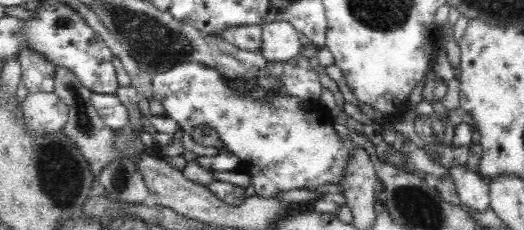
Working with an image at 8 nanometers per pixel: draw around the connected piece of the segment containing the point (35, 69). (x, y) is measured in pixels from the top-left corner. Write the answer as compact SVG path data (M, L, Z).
M24 48L18 57L21 81L29 93L54 93L56 67L36 52Z

